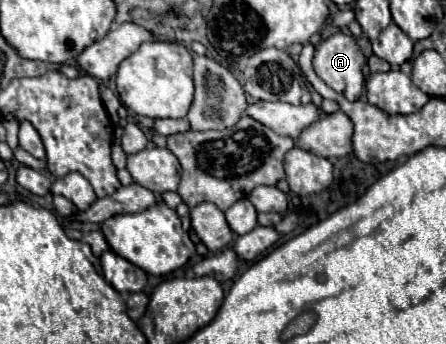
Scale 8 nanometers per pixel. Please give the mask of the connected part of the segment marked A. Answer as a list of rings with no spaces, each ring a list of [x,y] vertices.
[[[338,31],[332,37],[328,37],[326,41],[322,41],[316,47],[316,53],[314,53],[314,71],[316,71],[316,75],[328,87],[332,87],[334,91],[342,93],[348,101],[360,99],[360,95],[364,91],[364,83],[366,83],[364,73],[362,73],[364,63],[366,63],[366,57],[364,57],[358,41],[352,35],[344,35],[342,31]]]

